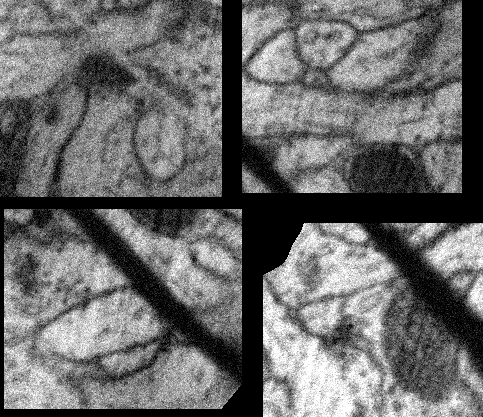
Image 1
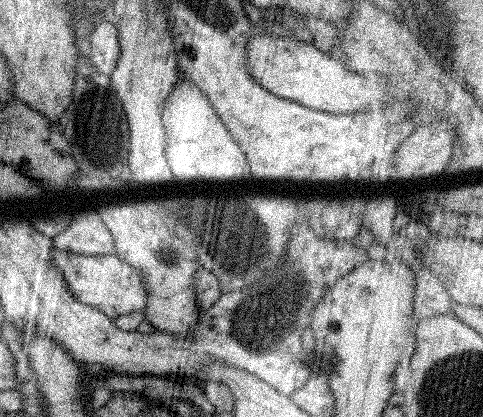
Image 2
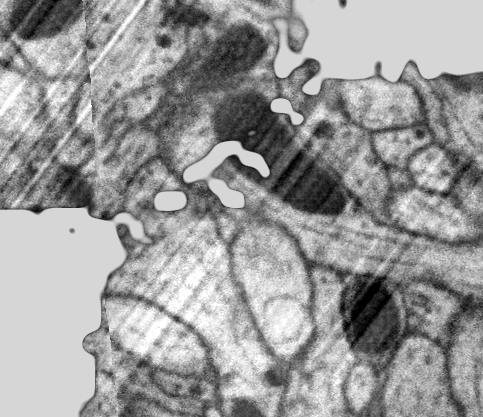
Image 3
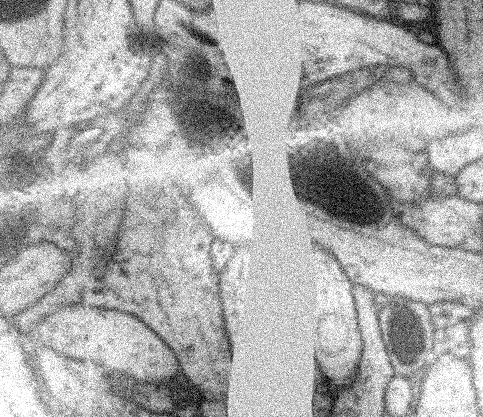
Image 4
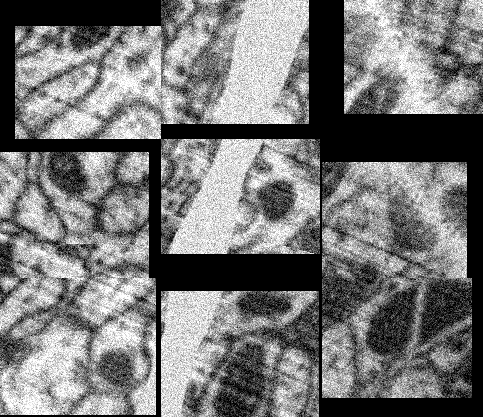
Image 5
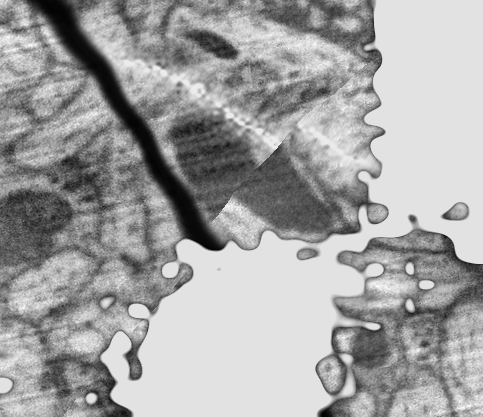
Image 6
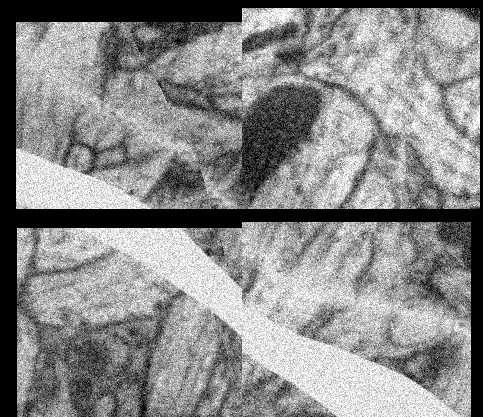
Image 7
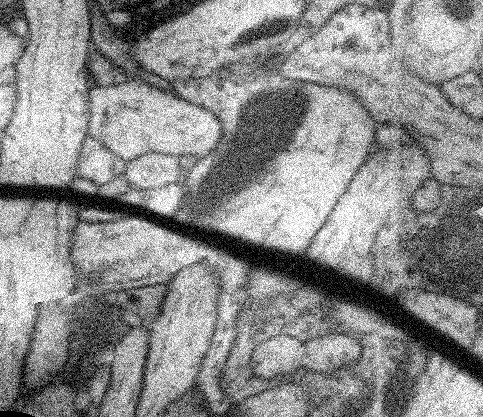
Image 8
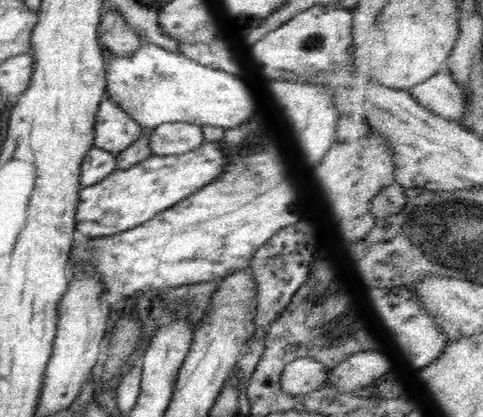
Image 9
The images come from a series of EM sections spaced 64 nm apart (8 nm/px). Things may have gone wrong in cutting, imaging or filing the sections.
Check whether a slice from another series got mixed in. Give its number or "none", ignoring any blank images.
5

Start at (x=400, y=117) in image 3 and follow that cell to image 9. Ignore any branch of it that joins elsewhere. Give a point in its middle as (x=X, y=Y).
(x=156, y=87)

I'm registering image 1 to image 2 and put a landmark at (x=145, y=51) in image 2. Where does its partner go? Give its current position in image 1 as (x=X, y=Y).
(x=180, y=284)

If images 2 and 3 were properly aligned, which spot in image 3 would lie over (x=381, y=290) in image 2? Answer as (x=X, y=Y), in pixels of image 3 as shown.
(x=113, y=70)

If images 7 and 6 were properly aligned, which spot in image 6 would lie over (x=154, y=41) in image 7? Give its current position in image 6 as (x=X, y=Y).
(x=338, y=27)

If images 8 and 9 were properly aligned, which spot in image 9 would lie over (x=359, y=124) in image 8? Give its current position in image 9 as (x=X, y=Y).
(x=317, y=124)

